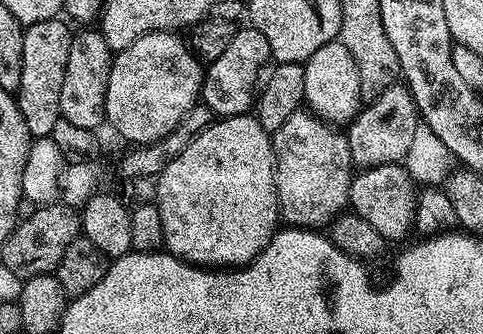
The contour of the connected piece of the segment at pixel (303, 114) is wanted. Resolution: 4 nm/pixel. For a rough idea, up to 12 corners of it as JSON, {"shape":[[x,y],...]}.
{"shape":[[298,110],[273,133],[282,223],[326,229],[348,207],[346,135]]}

